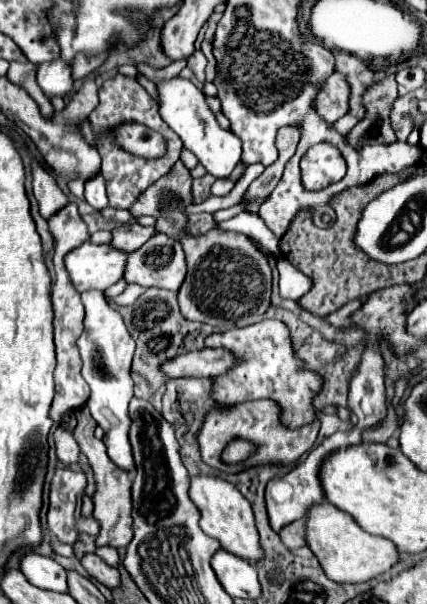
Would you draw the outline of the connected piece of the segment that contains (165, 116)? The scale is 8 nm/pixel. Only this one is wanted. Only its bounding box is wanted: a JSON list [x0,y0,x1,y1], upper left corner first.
[155,77,241,179]

